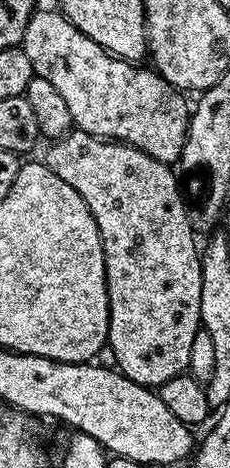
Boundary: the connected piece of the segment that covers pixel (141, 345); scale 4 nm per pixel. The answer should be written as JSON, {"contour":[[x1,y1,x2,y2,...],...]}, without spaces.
{"contour":[[77,128,71,129,70,133,63,138,57,139,53,144,47,146,50,147,46,150,44,164,49,170,56,172,56,176,60,176,60,180,64,180,64,184,69,184,72,188,76,188,76,192,80,192,80,196,84,200,84,204,88,204,88,208,96,220,96,228,100,232,100,240,104,248,108,304,110,305,110,337,108,342,113,351,116,352,117,369,121,370,124,376,128,376,128,380,151,388,163,386,165,382,172,380,172,376,187,373,190,368,190,357,192,356,192,340,196,340,202,324,202,317,200,316,202,256,200,242,198,246,197,240,194,239,196,231,190,224,188,205,186,206,185,200,182,199,182,190,178,187,177,176,174,175,175,167,169,162,161,162,144,152,140,152,140,148,132,148,123,142,111,142,109,138,97,138]]}

